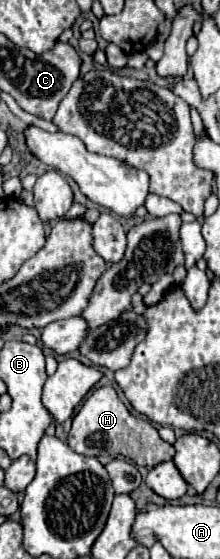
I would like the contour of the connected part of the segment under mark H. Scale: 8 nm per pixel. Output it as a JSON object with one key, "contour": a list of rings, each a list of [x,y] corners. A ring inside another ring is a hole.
{"contour":[[[112,386],[96,388],[90,398],[86,398],[72,420],[68,446],[82,456],[126,456],[144,468],[154,468],[156,464],[174,458],[174,446],[160,438],[154,424],[130,414]]]}

